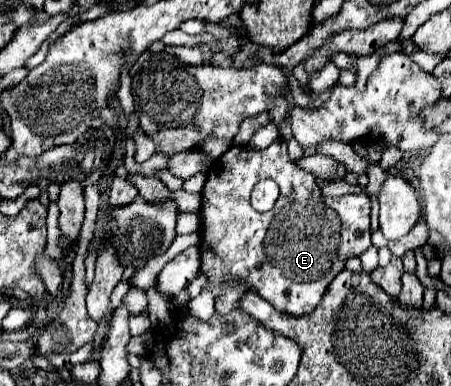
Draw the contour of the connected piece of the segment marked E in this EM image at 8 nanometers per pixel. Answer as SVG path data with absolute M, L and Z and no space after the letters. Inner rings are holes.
M276 140L264 150L252 150L250 146L230 146L208 170L208 180L202 188L202 228L200 228L200 274L206 276L202 290L208 290L218 298L228 286L248 286L268 300L276 310L290 316L304 316L312 312L328 284L344 268L344 262L352 256L360 256L370 244L370 200L366 192L344 194L338 198L324 196L316 178L302 168L294 168L288 156L286 142ZM260 178L272 178L280 186L280 196L272 210L260 214L250 206L250 192Z

